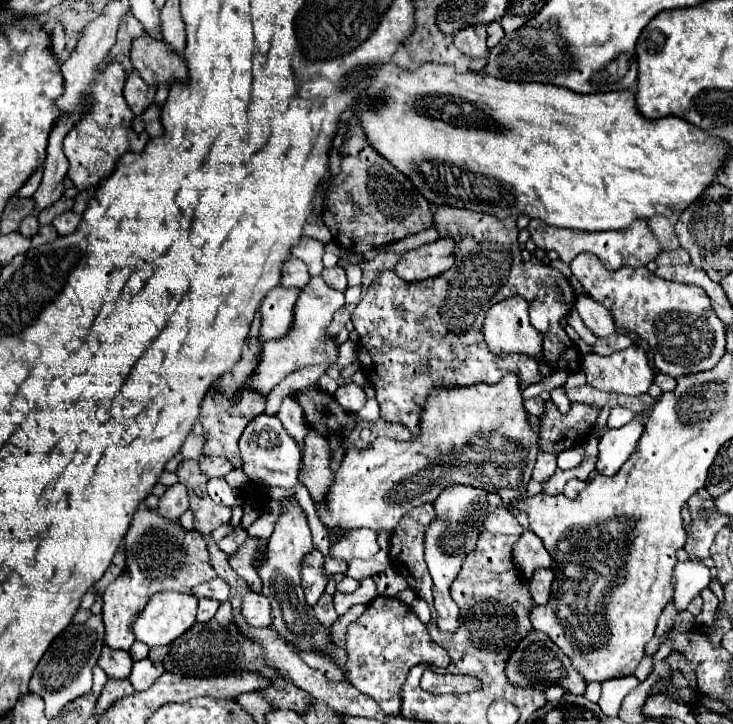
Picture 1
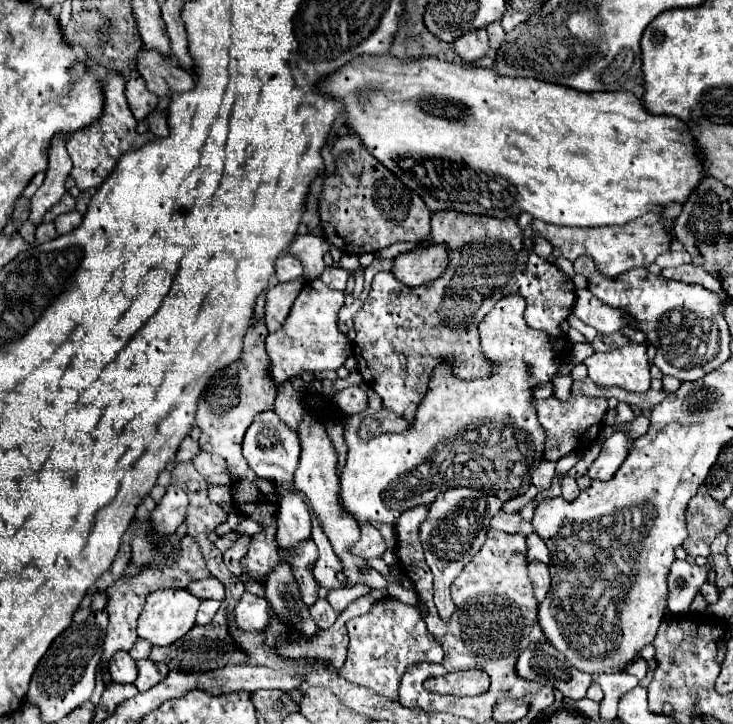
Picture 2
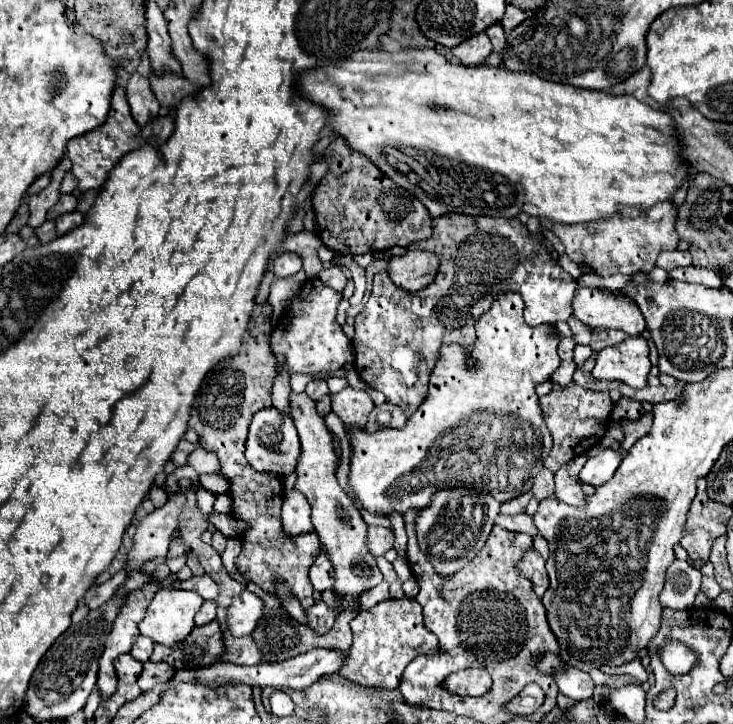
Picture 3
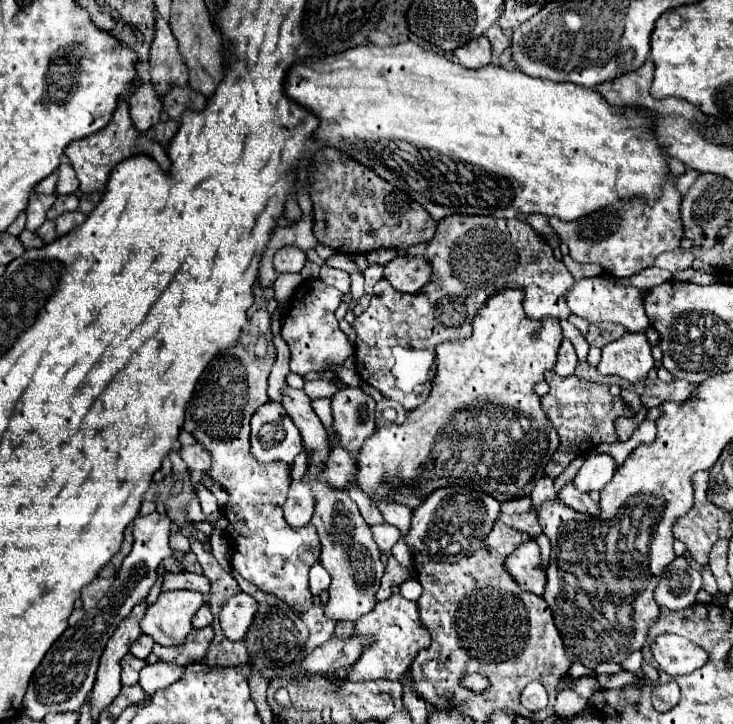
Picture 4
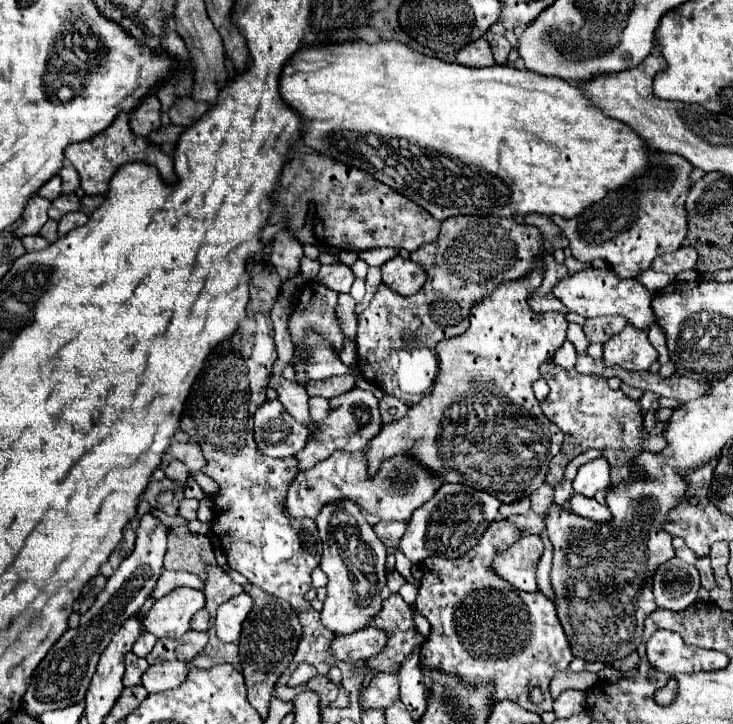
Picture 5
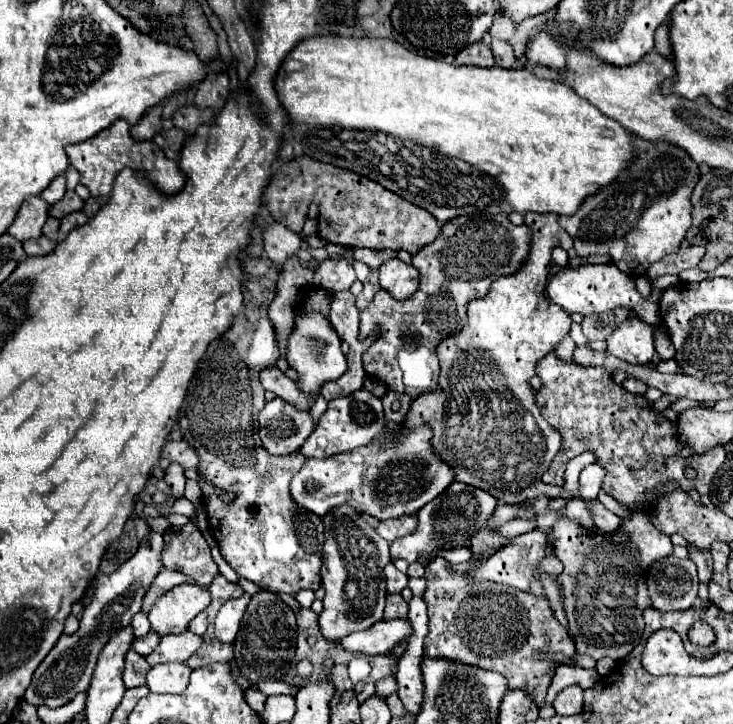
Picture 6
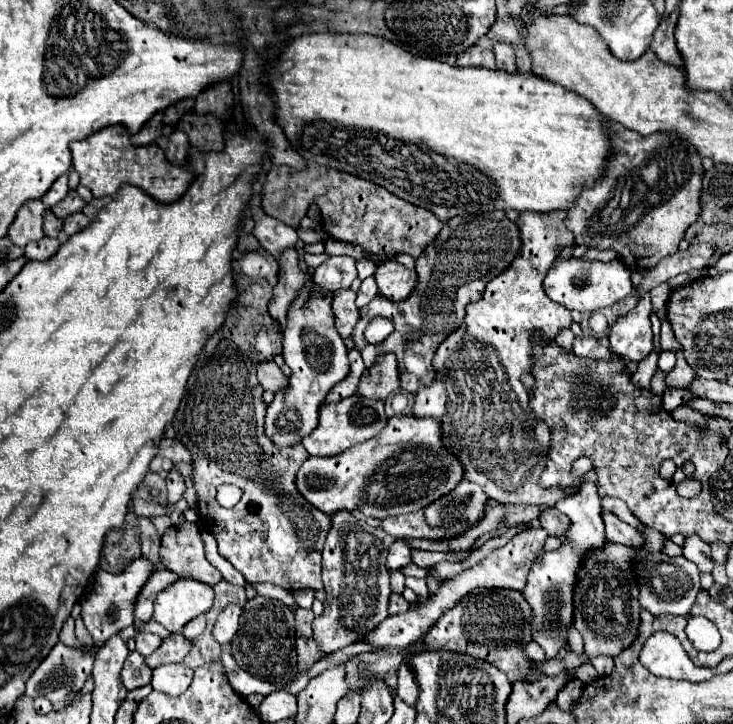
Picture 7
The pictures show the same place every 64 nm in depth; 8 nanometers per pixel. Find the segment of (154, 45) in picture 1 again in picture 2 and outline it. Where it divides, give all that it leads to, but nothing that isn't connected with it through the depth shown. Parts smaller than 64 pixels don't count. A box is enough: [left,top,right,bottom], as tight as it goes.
[136,48,194,96]

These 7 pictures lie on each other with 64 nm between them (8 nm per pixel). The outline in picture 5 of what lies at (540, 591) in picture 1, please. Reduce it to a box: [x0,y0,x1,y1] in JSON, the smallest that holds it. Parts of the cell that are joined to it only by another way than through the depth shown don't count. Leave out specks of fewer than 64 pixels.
[492,534,542,592]

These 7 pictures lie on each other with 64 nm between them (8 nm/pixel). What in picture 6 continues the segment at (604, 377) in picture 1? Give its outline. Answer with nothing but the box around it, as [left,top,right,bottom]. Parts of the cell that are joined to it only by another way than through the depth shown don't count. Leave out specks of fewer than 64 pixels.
[606,316,656,364]

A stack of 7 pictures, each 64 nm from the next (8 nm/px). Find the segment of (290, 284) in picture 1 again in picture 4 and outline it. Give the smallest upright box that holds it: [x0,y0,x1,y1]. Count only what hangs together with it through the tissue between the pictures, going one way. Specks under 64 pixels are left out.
[274,248,306,274]

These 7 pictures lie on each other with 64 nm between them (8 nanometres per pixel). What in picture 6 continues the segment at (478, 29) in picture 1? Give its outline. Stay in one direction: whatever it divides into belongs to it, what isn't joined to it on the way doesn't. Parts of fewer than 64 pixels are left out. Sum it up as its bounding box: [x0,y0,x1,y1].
[454,42,494,68]

